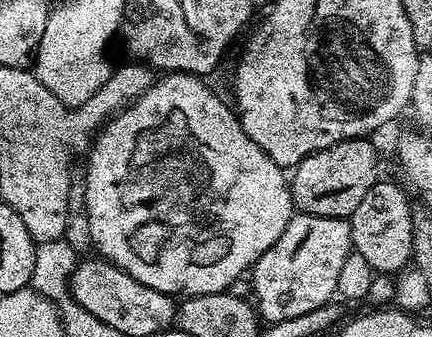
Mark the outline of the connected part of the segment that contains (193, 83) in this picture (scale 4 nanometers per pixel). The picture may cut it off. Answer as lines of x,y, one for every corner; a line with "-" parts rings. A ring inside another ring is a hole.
164,73
136,102
103,123
103,127
94,135
91,149
85,155
87,175
83,178
83,206
87,209
87,234
95,245
94,253
100,258
106,258
117,268
129,272
133,280
172,296
222,294
230,291
234,287
231,285
242,274
244,277
256,260
269,252
269,248
273,248
277,240
281,240
281,232
285,232
293,217
291,184
284,167
269,160
265,151
257,148
253,140
249,140
249,136
241,128
238,113
228,103
227,107
203,82
206,81
198,74

